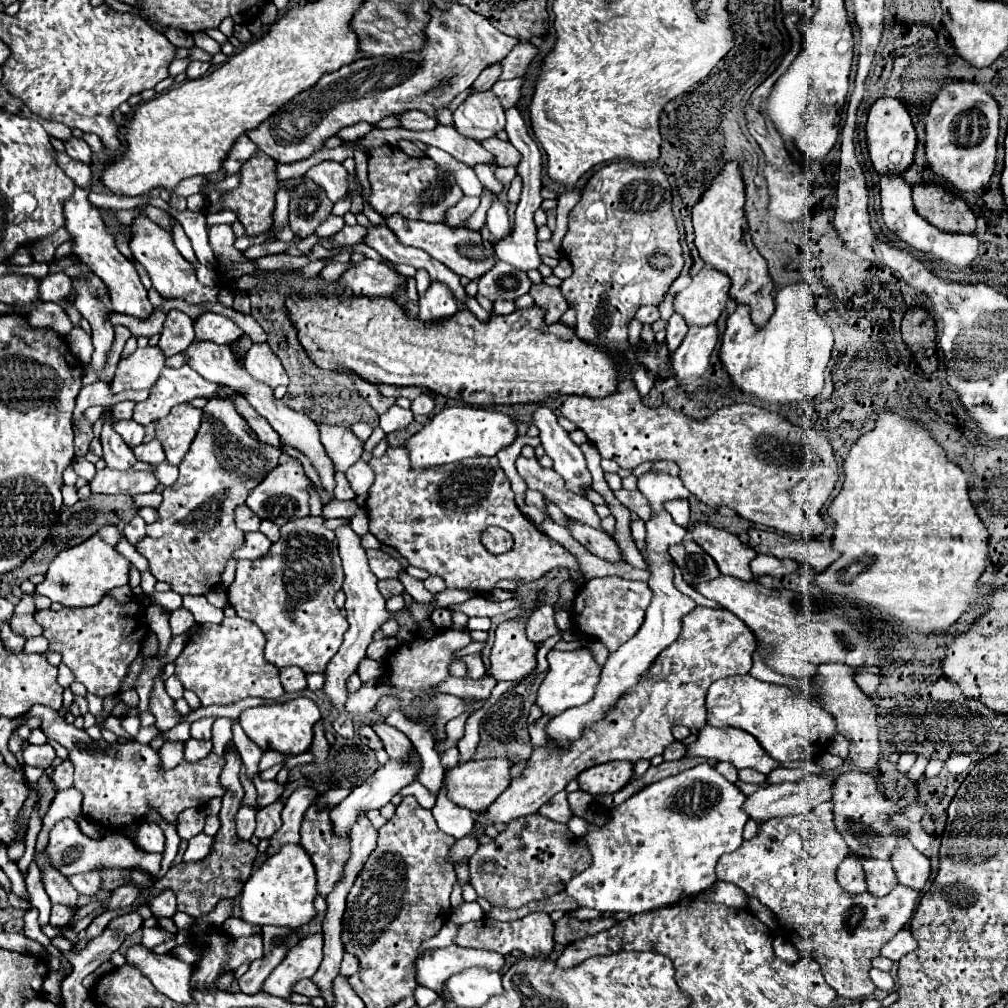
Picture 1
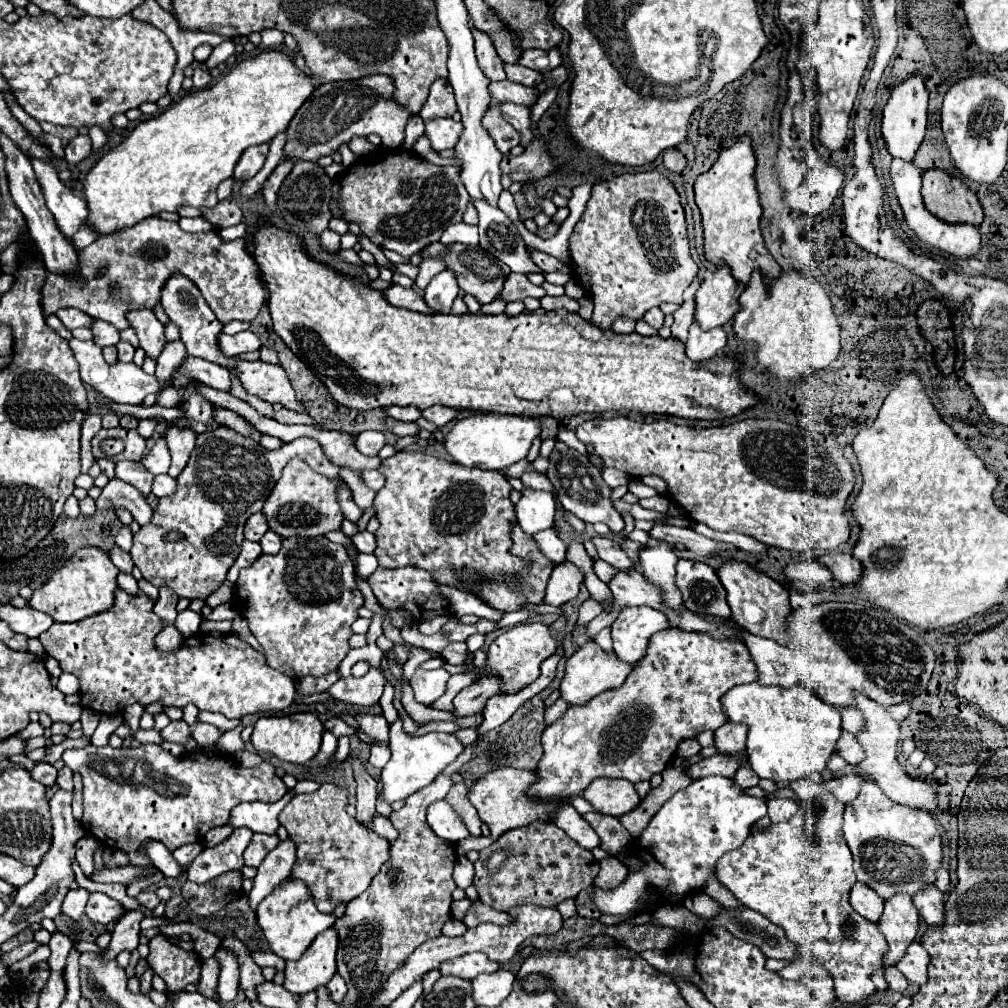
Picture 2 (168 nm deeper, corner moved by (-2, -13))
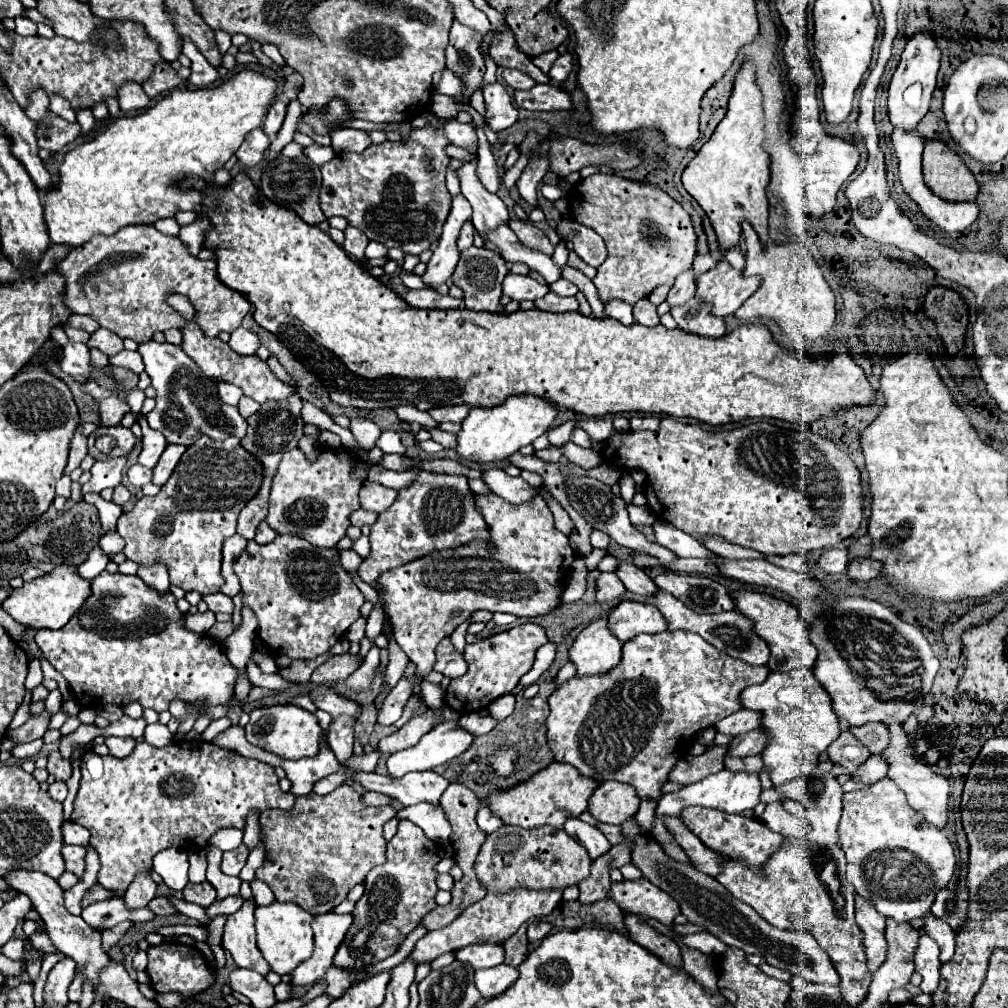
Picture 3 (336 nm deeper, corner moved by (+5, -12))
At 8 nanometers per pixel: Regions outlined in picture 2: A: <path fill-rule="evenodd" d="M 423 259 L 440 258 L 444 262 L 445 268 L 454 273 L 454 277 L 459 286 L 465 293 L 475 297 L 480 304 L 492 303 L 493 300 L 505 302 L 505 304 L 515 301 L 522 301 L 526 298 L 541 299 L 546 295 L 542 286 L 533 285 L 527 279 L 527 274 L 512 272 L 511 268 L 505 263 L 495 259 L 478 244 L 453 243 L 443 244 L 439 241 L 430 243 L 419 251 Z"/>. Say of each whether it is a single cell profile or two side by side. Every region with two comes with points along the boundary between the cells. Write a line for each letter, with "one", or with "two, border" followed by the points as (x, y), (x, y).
A: two, border (512, 272), (503, 280), (503, 284), (495, 297), (496, 299)

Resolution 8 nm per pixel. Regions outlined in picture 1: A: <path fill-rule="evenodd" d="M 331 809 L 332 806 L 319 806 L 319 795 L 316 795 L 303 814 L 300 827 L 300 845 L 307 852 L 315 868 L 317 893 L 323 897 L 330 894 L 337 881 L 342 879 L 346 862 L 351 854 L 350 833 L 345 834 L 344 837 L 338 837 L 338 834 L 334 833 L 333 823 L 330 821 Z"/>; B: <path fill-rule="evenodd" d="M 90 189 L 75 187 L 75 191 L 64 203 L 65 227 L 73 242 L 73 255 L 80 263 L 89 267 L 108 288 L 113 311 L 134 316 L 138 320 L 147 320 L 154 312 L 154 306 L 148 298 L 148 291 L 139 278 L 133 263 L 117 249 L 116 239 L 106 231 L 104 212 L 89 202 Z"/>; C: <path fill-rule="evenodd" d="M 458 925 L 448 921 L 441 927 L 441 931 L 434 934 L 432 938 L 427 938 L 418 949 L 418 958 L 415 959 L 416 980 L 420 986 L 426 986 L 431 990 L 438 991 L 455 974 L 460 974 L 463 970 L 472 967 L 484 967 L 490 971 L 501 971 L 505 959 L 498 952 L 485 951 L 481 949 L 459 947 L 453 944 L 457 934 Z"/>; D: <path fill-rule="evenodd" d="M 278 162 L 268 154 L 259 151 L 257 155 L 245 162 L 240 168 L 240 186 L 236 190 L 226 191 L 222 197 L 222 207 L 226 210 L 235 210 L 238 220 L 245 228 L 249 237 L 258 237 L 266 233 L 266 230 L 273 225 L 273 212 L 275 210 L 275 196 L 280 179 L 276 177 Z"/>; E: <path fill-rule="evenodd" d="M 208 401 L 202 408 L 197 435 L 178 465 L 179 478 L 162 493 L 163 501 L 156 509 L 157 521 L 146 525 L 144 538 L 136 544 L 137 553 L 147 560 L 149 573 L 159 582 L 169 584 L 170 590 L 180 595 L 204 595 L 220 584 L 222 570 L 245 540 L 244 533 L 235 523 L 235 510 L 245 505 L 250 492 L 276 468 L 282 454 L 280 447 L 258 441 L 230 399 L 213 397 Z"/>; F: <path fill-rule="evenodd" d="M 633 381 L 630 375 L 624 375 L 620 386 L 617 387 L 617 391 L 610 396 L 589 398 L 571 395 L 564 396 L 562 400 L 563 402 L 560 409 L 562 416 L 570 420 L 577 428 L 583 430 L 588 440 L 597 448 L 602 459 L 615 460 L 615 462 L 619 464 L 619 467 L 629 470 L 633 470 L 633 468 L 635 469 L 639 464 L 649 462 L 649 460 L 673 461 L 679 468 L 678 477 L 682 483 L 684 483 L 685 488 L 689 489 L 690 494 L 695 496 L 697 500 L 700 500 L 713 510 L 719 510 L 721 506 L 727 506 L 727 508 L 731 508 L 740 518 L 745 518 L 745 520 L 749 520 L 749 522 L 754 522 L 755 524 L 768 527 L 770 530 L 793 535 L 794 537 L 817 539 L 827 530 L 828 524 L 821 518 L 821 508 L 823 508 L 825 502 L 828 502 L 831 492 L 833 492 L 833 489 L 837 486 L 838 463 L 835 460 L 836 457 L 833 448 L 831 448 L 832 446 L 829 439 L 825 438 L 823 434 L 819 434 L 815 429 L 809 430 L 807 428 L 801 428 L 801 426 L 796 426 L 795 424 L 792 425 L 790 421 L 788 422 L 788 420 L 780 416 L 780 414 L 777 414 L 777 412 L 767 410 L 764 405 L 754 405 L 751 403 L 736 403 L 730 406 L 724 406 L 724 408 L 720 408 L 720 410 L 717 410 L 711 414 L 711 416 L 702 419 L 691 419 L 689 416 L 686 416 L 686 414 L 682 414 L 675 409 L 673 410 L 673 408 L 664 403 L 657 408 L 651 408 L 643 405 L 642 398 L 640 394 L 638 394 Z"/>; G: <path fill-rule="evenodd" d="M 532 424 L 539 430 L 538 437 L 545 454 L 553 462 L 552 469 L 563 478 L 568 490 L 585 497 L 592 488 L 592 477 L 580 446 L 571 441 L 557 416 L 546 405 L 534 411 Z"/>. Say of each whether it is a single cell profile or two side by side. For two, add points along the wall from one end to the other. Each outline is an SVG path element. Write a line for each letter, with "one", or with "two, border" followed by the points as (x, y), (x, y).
A: one
B: one
C: two, border (452, 944), (427, 949), (418, 957)
D: one
E: one
F: one
G: one

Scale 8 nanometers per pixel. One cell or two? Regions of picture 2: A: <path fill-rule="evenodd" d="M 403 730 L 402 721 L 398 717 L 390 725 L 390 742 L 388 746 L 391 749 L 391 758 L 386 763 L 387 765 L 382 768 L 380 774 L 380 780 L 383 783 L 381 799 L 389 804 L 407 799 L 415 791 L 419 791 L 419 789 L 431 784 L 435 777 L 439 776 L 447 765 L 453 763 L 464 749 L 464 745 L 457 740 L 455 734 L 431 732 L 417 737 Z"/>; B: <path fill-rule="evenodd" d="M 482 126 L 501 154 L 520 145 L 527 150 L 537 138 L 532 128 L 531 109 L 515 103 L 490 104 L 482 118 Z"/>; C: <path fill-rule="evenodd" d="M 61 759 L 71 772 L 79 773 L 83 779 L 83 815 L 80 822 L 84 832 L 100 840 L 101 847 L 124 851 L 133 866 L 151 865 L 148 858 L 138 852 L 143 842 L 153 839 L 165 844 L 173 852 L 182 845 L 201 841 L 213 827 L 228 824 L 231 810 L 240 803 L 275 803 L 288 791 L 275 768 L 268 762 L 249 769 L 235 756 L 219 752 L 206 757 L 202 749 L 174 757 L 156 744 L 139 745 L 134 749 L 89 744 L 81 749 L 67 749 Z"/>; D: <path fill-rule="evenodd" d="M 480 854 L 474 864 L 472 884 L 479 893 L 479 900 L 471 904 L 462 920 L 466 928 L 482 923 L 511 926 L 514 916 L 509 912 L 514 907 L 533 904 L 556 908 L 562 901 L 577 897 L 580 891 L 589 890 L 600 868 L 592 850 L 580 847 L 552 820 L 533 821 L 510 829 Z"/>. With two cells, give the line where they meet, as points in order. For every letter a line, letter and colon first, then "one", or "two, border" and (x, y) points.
A: one
B: two, border (499, 105), (502, 117), (518, 134), (519, 144)
C: one
D: two, border (479, 900), (496, 910), (508, 913)

